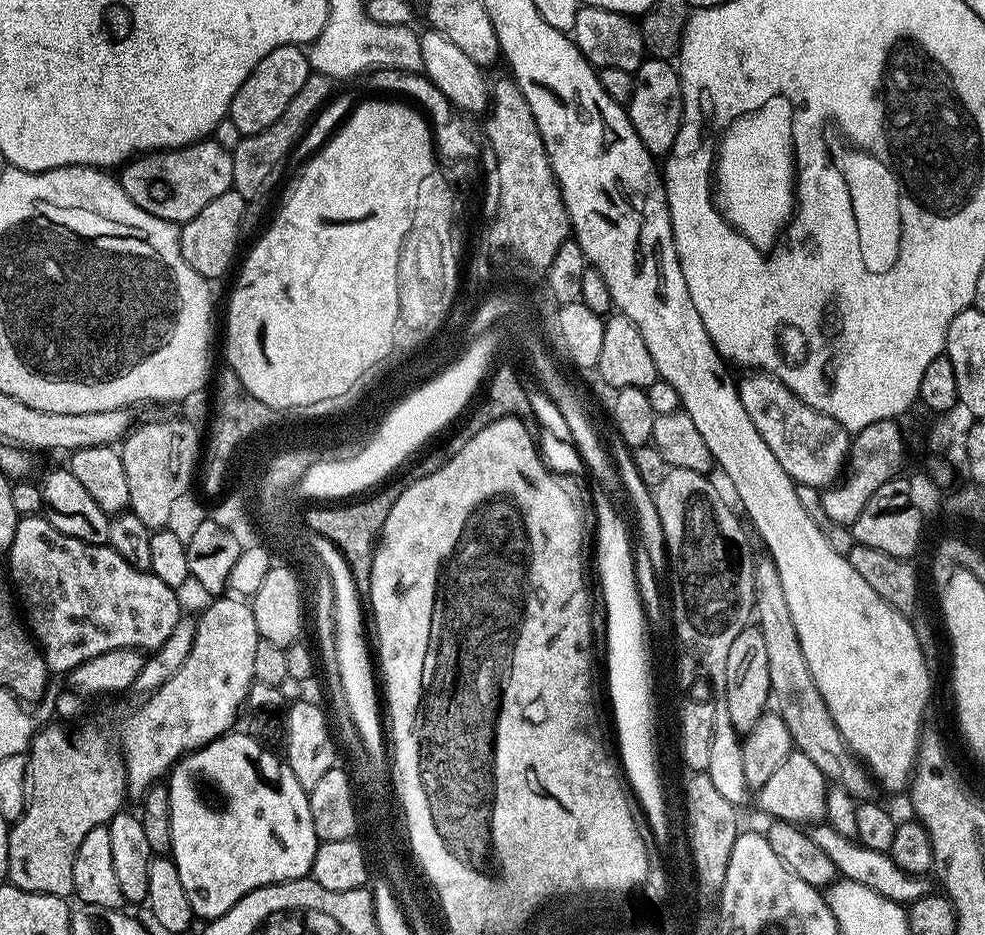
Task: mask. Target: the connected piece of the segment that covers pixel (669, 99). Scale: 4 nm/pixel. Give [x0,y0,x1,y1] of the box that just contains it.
[626,59,684,157]

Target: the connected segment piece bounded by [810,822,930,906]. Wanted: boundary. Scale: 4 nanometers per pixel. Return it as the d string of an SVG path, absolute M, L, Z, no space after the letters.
M826 822L811 825L810 835L814 844L818 846L818 850L822 850L822 854L832 863L843 879L862 882L862 886L870 886L870 890L874 890L877 896L885 896L895 904L905 906L912 904L918 898L929 895L930 888L921 877L922 875L902 870L902 866L894 863L888 852L870 850L853 837L838 834L838 830L834 830L834 826L830 826Z

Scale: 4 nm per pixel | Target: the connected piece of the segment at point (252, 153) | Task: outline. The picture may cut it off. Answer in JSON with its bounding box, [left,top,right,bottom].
[232,74,334,202]

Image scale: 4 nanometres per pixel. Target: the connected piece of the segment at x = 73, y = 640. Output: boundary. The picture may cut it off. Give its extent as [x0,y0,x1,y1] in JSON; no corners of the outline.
[6,515,182,674]

